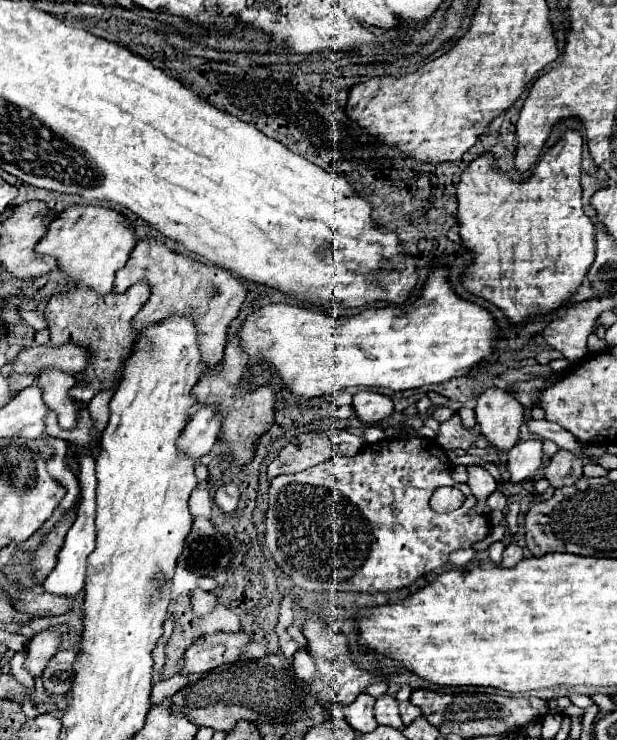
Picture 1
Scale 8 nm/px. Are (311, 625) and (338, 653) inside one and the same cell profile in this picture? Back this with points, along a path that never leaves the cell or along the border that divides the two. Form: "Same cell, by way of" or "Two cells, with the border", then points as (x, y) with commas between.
Same cell, by way of (330, 647)

